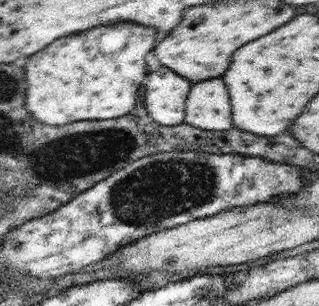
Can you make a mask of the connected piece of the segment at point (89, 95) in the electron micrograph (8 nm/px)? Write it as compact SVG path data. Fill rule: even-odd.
M123 21L57 39L50 47L44 47L24 58L28 111L34 115L34 119L46 125L66 125L82 119L114 119L114 115L116 117L126 115L136 105L138 89L146 77L146 55L154 49L154 41L156 41L156 29ZM112 37L122 37L122 47L118 47Z

